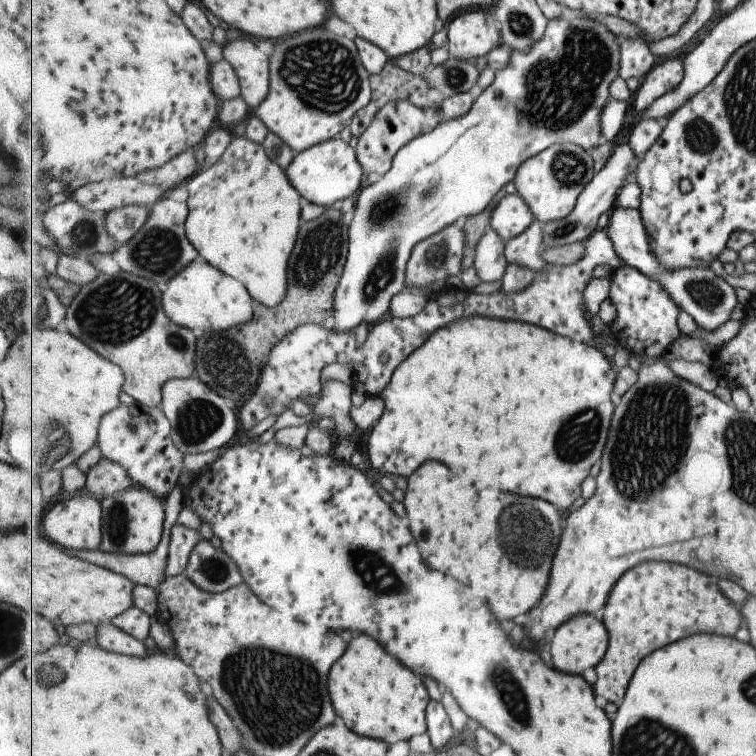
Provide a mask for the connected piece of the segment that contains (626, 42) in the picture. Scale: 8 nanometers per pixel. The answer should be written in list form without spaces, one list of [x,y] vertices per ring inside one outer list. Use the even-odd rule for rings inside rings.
[[[620,38],[620,77],[623,80],[643,78],[659,61],[647,42]]]

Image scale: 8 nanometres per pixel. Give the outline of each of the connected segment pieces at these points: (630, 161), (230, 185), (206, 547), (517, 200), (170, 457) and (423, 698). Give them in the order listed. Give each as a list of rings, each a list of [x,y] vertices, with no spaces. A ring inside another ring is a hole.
[[[627,142],[617,146],[605,166],[593,177],[589,186],[585,187],[584,192],[580,194],[575,210],[567,218],[545,224],[543,246],[553,249],[556,246],[583,243],[595,231],[599,230],[597,227],[599,218],[605,212],[612,212],[614,206],[617,204],[618,194],[628,183],[628,179],[635,177],[637,180],[638,168],[642,161],[641,157],[642,155],[637,155],[633,152],[633,148]]]
[[[233,136],[226,153],[211,168],[200,169],[188,178],[188,221],[186,233],[197,249],[199,258],[205,258],[225,274],[240,280],[252,294],[255,302],[276,307],[288,293],[288,266],[291,252],[297,244],[301,208],[304,203],[300,191],[292,185],[287,171],[274,161],[261,143],[247,137]]]
[[[202,538],[193,549],[185,574],[196,583],[197,586],[212,593],[225,592],[231,587],[236,587],[237,584],[243,582],[242,572],[240,571],[239,565],[233,560],[233,557],[228,555],[228,552],[223,546],[217,548],[213,546],[211,541],[205,538]]]
[[[507,195],[503,197],[503,200],[499,201],[500,204],[493,211],[490,228],[493,228],[497,234],[500,234],[500,237],[506,243],[508,240],[523,234],[533,224],[536,218],[532,213],[532,208],[524,198],[521,198],[521,195]]]
[[[121,405],[107,413],[98,434],[98,445],[105,458],[122,464],[132,474],[135,486],[166,497],[175,486],[180,485],[183,470],[183,452],[173,442],[172,422],[161,406],[150,407]]]
[[[357,636],[351,640],[345,658],[332,666],[329,690],[337,714],[351,729],[388,744],[408,741],[428,730],[427,712],[431,700],[423,680],[405,668],[397,658],[389,656],[371,636]]]

